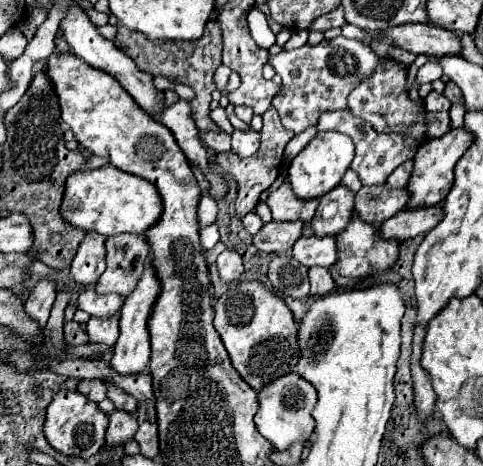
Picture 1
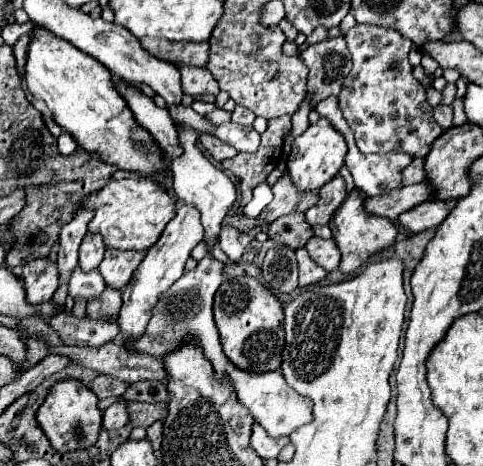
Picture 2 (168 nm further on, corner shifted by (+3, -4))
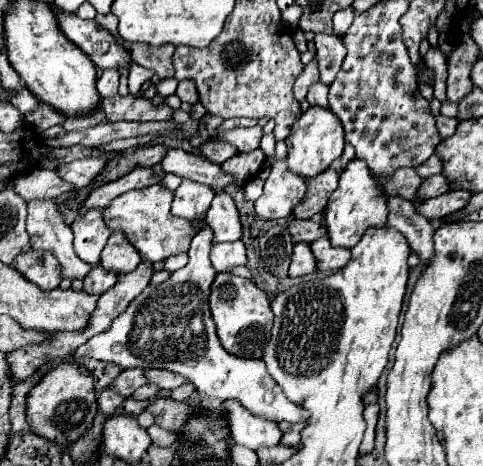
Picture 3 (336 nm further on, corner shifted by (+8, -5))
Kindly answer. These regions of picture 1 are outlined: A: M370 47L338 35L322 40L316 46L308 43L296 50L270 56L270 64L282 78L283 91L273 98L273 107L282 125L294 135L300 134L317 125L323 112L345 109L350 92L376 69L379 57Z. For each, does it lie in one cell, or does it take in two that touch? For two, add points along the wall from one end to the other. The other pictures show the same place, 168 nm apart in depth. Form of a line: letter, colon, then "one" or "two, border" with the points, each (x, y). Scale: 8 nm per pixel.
A: one

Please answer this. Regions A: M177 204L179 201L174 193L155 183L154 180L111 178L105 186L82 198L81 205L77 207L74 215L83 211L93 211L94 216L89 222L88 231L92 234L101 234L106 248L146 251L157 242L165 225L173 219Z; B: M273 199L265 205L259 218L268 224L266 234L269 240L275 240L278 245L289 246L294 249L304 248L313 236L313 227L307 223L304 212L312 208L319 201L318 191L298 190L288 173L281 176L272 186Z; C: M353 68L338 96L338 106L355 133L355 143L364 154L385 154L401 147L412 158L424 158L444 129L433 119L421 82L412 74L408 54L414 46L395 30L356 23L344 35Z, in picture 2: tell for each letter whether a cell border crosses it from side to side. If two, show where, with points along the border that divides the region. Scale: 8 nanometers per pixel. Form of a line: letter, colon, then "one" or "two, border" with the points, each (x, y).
A: one
B: two, border (303, 213), (288, 213), (277, 217), (268, 224)
C: one

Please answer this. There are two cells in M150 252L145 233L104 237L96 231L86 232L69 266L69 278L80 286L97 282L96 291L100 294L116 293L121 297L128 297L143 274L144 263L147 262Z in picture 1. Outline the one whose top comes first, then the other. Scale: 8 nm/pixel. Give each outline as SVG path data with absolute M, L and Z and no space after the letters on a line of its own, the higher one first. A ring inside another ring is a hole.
M86 232L78 251L69 266L69 278L80 286L97 282L106 269L106 243L107 237L99 232Z
M124 233L107 237L105 247L107 265L97 280L96 291L128 297L136 288L151 252L146 235Z

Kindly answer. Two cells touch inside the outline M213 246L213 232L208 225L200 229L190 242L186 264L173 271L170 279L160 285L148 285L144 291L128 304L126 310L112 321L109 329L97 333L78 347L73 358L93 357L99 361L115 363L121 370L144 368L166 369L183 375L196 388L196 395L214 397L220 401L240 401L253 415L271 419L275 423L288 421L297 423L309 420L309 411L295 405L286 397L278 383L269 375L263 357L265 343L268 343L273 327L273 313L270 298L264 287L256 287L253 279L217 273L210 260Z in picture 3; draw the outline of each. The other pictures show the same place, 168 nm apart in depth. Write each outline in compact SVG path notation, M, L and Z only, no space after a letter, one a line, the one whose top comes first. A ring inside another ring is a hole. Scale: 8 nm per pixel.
M205 224L190 242L186 264L173 271L170 279L164 283L145 287L112 321L107 331L92 336L74 351L72 357L93 357L115 363L121 370L166 369L191 381L196 395L206 395L220 401L235 399L253 415L271 419L276 424L279 421L294 424L309 420L309 411L286 397L269 375L262 358L242 358L222 346L209 307L211 286L217 275L210 260L212 246L213 232Z
M229 272L217 273L209 295L211 316L222 346L231 354L247 359L263 357L263 349L273 327L271 300L264 287L258 289L255 282Z

